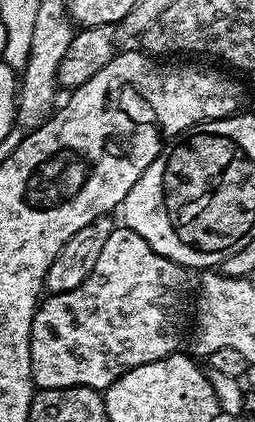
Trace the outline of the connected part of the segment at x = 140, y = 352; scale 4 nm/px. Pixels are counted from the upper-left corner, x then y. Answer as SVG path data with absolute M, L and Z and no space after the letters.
M117 225L94 264L94 272L78 288L61 294L49 293L37 305L30 332L33 383L42 390L85 386L103 392L126 372L177 353L180 341L186 338L184 317L190 314L188 274L185 267L154 252L138 232Z

